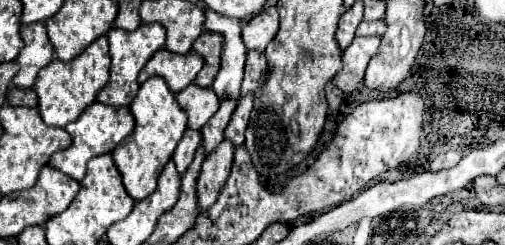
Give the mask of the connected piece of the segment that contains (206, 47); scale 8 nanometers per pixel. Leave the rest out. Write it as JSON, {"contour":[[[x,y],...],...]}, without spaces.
{"contour":[[[202,32],[200,38],[192,44],[192,52],[204,56],[204,66],[194,80],[198,86],[202,88],[212,86],[212,80],[220,70],[220,48],[222,48],[222,36],[210,32]]]}

